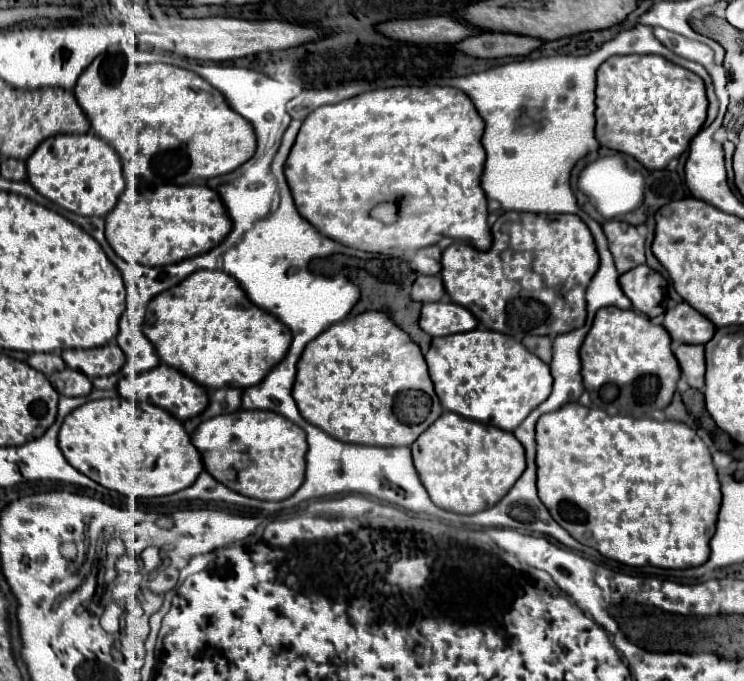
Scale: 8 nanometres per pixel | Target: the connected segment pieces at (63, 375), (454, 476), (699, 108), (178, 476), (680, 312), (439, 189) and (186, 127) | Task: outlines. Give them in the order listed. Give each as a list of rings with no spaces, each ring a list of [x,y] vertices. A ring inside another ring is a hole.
[[[66,368],[62,372],[54,372],[50,382],[62,396],[88,396],[92,390],[92,382],[78,370]]]
[[[444,412],[418,436],[412,444],[412,458],[432,502],[458,514],[476,514],[500,502],[526,468],[524,448],[514,434],[452,412]]]
[[[656,54],[608,58],[598,70],[595,94],[595,136],[600,146],[636,158],[646,170],[664,170],[672,158],[682,156],[706,120],[708,98],[704,80],[694,72],[680,68]]]
[[[126,398],[90,400],[66,416],[58,440],[60,440],[60,450],[76,470],[86,474],[100,486],[126,494],[128,498],[140,498],[140,496],[152,498],[152,496],[168,496],[180,492],[190,484],[194,484],[198,474],[204,470],[202,456],[190,442],[190,436],[186,434],[182,422],[170,416],[166,410],[146,402],[140,404]]]
[[[686,302],[670,308],[662,326],[678,344],[706,344],[716,332],[716,326]]]
[[[398,86],[398,88],[380,88],[380,90],[370,90],[370,92],[364,92],[364,94],[358,94],[354,98],[348,98],[348,100],[342,100],[338,104],[332,104],[332,106],[320,106],[316,108],[302,124],[300,132],[298,132],[298,138],[292,146],[292,152],[286,160],[286,180],[290,184],[290,190],[292,190],[292,196],[294,196],[294,204],[298,208],[298,212],[310,222],[314,224],[314,228],[318,228],[318,232],[322,232],[324,236],[336,240],[336,242],[342,242],[346,246],[352,246],[352,248],[358,248],[358,250],[368,250],[368,252],[386,252],[390,248],[402,248],[402,250],[418,250],[422,246],[430,246],[438,240],[434,240],[434,234],[440,234],[440,236],[448,236],[448,238],[464,238],[468,240],[474,248],[478,250],[486,250],[490,248],[492,244],[492,238],[490,238],[490,230],[488,230],[488,200],[486,200],[486,194],[480,186],[480,176],[484,172],[484,160],[486,160],[486,154],[484,154],[484,146],[482,146],[482,134],[484,134],[484,120],[480,118],[480,114],[476,112],[472,100],[458,88],[452,88],[452,86]],[[388,196],[408,196],[406,204],[402,206],[402,212],[400,212],[400,218],[392,224],[384,224],[376,218],[370,216],[370,210],[388,200]]]
[[[102,54],[82,72],[74,92],[92,130],[120,154],[128,178],[142,178],[152,184],[192,184],[202,178],[228,174],[248,162],[256,152],[252,124],[234,112],[226,98],[196,72],[178,66],[128,64],[124,68],[124,60],[118,54]]]

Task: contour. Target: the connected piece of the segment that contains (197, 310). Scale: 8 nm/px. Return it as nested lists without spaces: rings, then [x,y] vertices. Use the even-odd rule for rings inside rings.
[[[198,270],[178,286],[158,294],[148,304],[144,334],[154,344],[162,362],[178,368],[182,374],[206,388],[222,388],[224,384],[250,388],[260,384],[266,374],[286,356],[292,342],[292,332],[276,316],[252,304],[240,284],[222,270]]]

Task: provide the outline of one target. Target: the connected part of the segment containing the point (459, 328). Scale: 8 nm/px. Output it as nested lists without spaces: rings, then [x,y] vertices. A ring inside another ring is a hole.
[[[454,302],[424,304],[420,314],[420,328],[430,336],[450,336],[458,332],[470,332],[478,320],[474,314]]]

